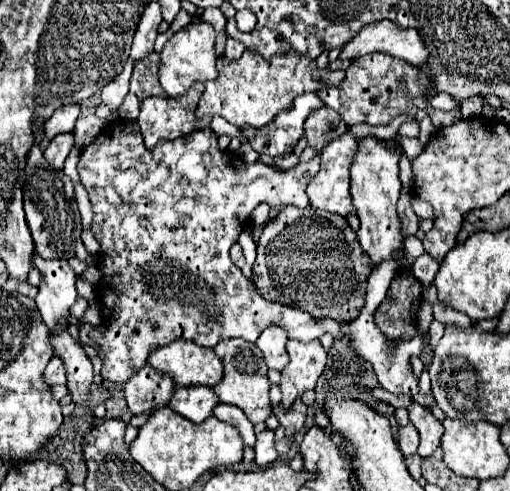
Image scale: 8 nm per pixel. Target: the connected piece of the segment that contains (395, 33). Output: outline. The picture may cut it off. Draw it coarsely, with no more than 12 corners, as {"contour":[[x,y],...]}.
{"contour":[[365,25],[339,59],[383,51],[423,65],[429,51],[415,29]]}

